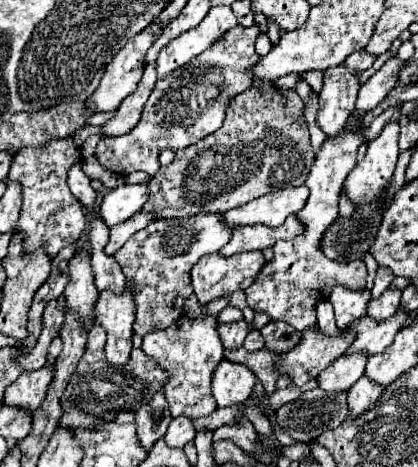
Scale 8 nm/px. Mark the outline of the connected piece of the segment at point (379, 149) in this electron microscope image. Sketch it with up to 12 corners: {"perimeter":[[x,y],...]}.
{"perimeter":[[399,124],[369,142],[363,162],[345,178],[355,206],[389,184],[399,156]]}

